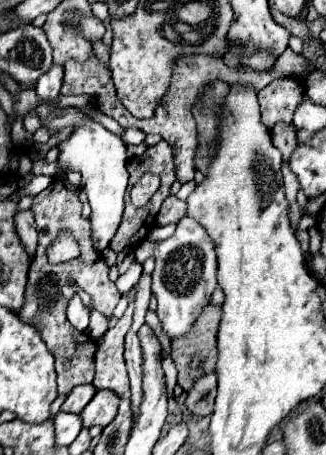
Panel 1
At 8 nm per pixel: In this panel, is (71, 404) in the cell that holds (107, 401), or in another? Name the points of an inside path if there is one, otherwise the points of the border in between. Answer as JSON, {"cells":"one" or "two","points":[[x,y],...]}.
{"cells":"two","points":[[80,414],[83,408],[93,399],[97,389]]}

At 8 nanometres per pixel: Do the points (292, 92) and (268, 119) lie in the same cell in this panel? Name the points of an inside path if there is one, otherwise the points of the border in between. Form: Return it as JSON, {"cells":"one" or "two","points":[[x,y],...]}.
{"cells":"one","points":[[274,102]]}

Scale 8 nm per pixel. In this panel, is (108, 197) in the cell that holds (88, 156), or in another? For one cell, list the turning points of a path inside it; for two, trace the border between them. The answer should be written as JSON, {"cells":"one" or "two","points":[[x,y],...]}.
{"cells":"one","points":[[98,177]]}

